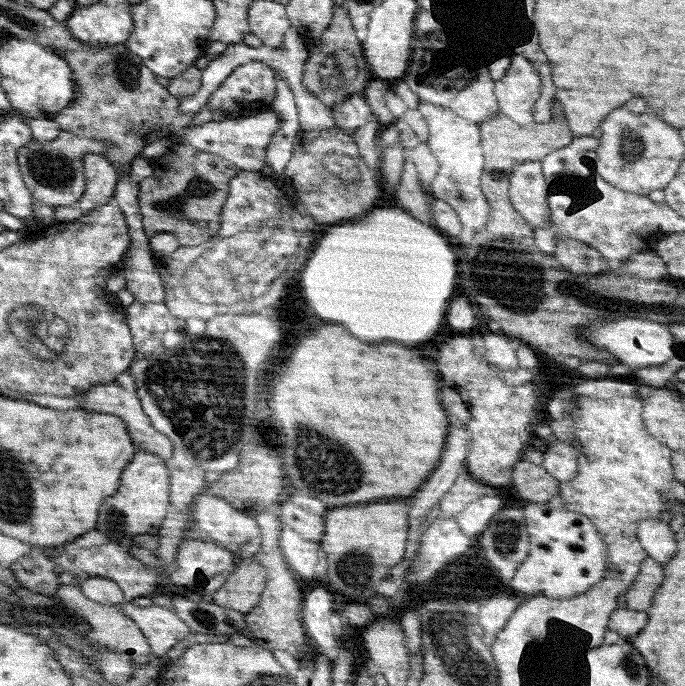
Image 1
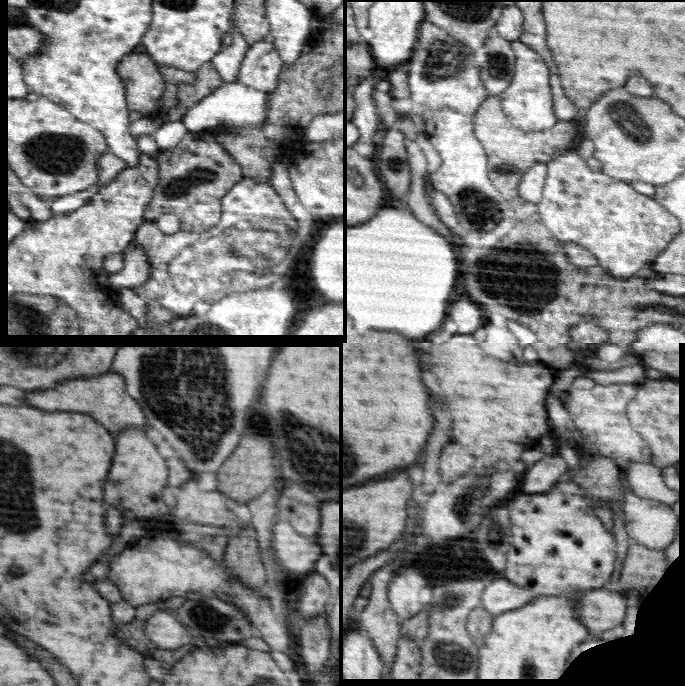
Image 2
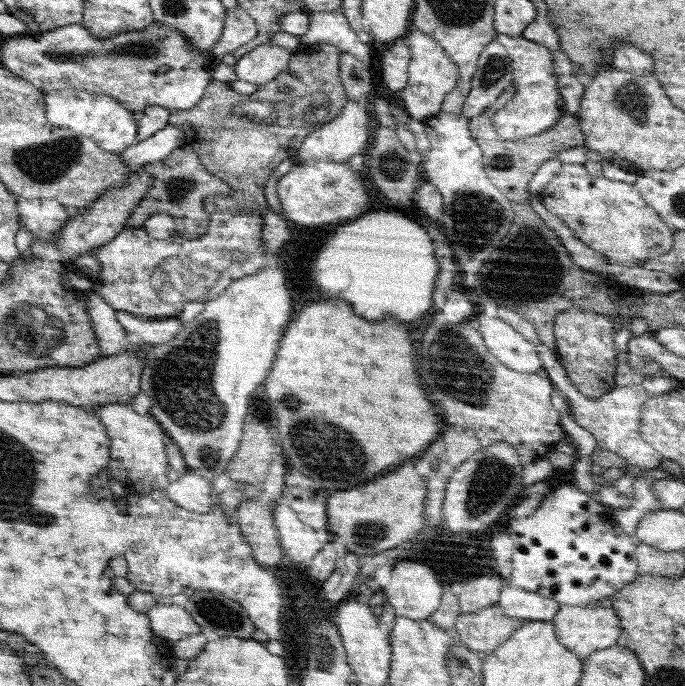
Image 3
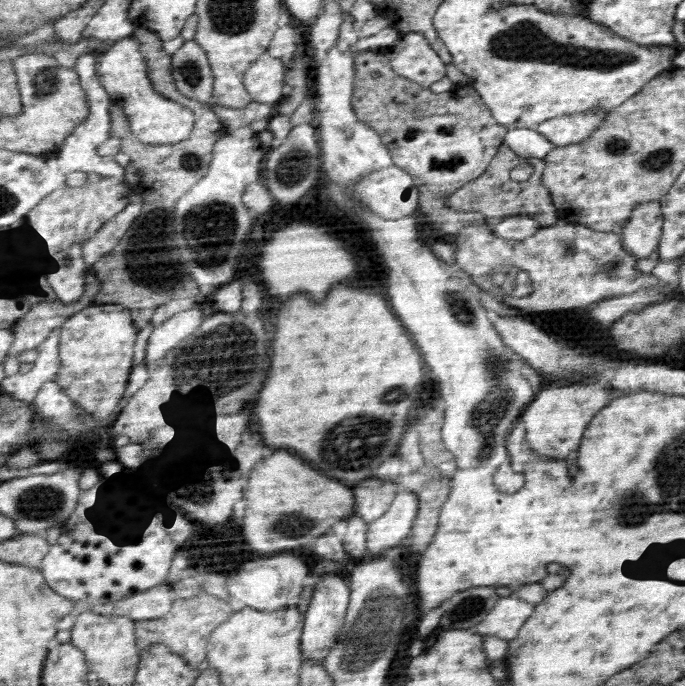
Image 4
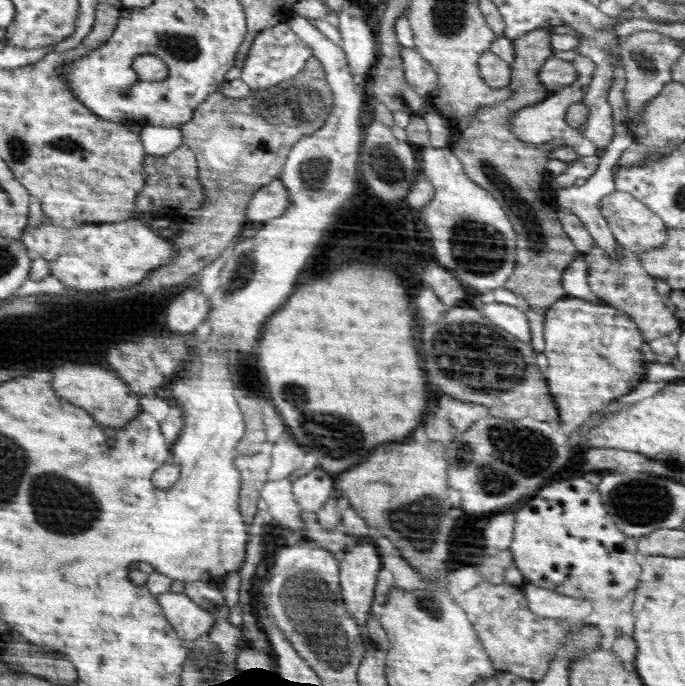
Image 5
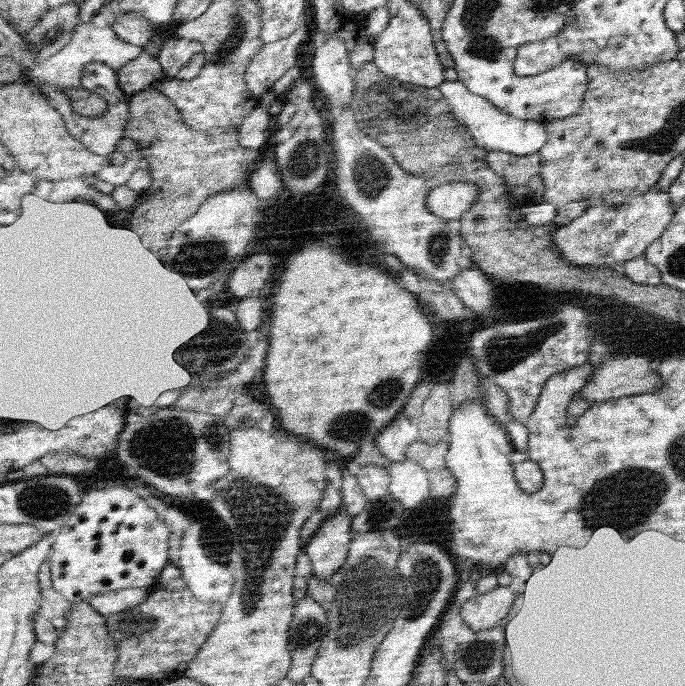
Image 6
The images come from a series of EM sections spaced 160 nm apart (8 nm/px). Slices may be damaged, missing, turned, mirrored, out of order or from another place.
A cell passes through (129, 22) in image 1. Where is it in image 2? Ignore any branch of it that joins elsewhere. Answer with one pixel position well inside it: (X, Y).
(77, 66)

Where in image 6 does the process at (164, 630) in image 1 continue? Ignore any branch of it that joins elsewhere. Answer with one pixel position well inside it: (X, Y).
(483, 612)

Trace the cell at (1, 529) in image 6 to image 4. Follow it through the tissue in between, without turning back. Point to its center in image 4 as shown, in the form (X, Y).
(27, 550)

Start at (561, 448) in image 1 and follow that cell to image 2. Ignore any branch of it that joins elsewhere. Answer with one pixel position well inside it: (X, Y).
(543, 477)

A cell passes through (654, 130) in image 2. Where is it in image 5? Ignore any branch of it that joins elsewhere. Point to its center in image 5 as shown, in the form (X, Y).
(647, 57)

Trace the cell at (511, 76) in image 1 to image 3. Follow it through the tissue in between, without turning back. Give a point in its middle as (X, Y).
(537, 106)

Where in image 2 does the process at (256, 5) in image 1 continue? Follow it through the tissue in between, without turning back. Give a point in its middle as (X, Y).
(291, 23)

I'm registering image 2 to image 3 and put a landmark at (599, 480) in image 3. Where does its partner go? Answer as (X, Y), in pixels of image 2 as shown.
(592, 473)

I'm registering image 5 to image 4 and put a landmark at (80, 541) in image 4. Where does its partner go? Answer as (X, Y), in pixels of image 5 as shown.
(604, 541)

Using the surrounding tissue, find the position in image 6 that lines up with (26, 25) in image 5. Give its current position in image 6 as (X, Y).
(658, 25)

